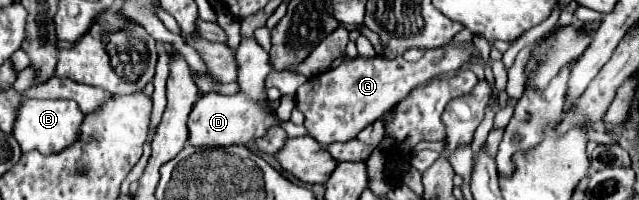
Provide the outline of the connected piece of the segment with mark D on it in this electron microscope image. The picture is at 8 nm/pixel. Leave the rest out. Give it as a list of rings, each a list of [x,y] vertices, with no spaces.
[[[243,37],[241,45],[237,49],[237,65],[239,65],[239,77],[237,83],[241,85],[241,93],[237,95],[223,95],[223,93],[203,93],[199,95],[197,103],[193,105],[193,111],[189,115],[187,127],[189,127],[189,145],[195,147],[227,147],[235,143],[249,143],[257,137],[261,137],[267,127],[277,125],[275,115],[269,113],[269,107],[265,105],[265,77],[269,75],[269,53],[261,49],[261,45],[253,37]]]

